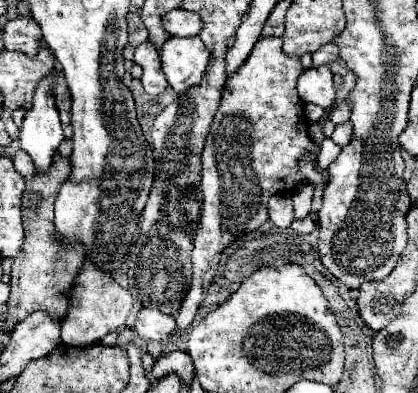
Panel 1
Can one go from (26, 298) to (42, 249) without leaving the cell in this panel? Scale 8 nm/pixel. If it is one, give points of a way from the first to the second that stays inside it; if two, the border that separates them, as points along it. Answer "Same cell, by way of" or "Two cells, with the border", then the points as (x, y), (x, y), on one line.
Same cell, by way of (29, 271)

